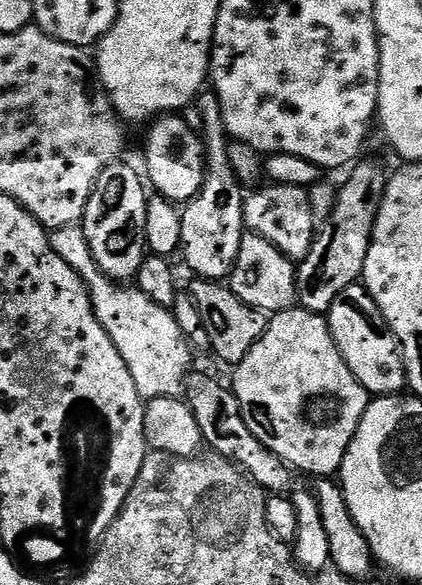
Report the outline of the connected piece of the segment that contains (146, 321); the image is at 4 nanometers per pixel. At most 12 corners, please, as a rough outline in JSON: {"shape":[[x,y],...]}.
{"shape":[[82,226],[50,232],[145,401],[180,398],[193,348],[174,310],[93,261]]}

